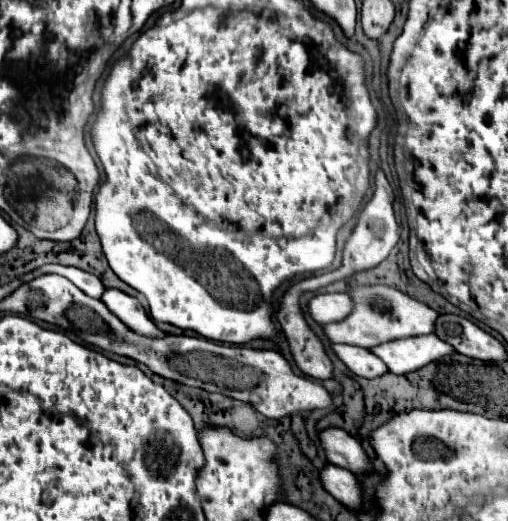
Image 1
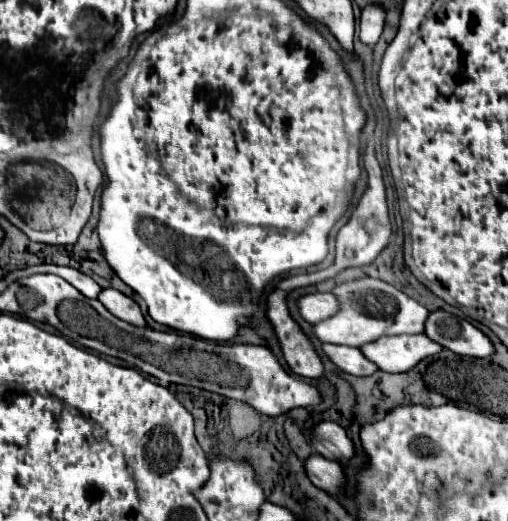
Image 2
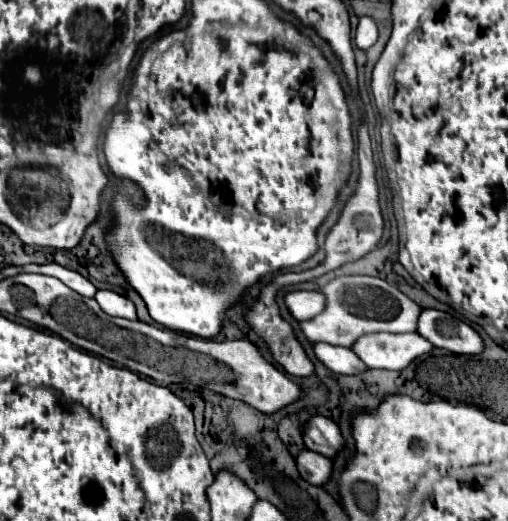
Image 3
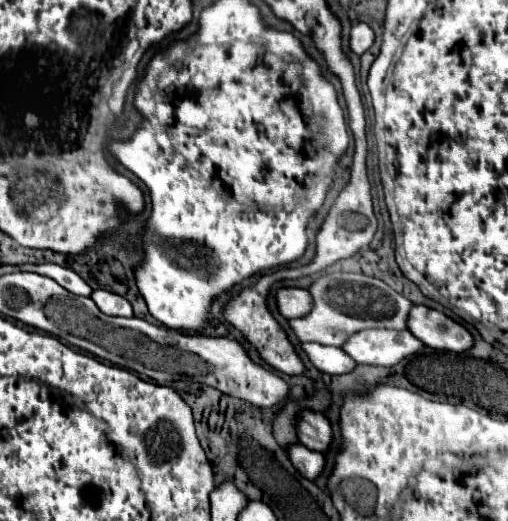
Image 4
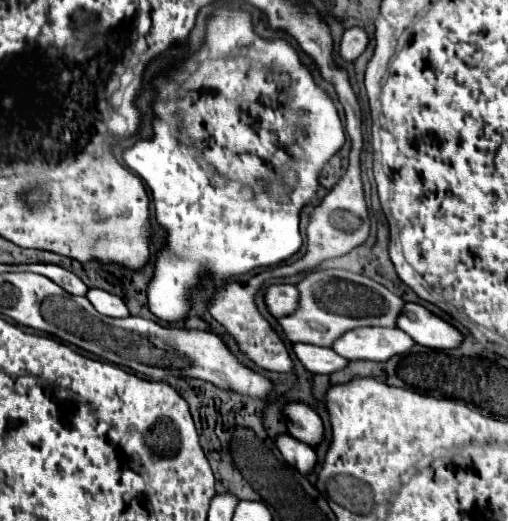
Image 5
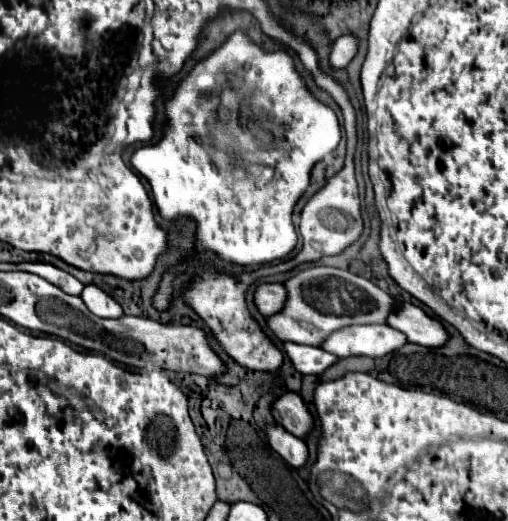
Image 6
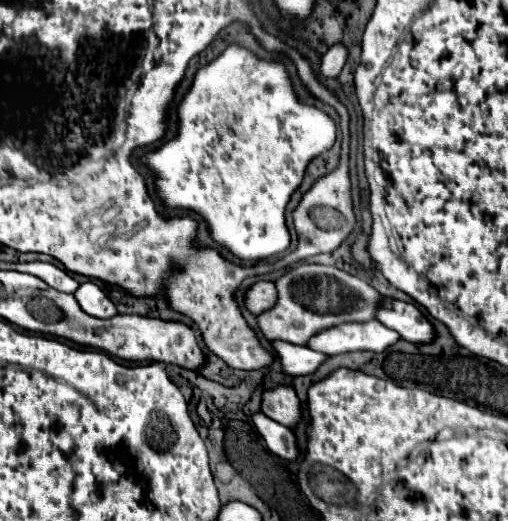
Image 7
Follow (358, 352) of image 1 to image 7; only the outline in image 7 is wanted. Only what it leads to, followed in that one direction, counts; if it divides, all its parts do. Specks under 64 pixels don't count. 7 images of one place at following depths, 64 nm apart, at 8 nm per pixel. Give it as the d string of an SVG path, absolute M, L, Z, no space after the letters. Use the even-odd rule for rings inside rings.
M272 342L276 360L282 366L282 372L288 376L312 374L328 356L310 350L308 346L296 346L288 342Z

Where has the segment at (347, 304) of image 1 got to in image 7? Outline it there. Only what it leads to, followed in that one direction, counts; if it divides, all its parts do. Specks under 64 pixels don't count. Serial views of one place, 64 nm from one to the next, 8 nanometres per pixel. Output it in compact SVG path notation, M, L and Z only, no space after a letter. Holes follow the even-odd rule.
M256 282L246 290L244 296L244 306L252 312L252 314L260 314L266 312L268 308L272 308L276 302L276 286L272 282Z

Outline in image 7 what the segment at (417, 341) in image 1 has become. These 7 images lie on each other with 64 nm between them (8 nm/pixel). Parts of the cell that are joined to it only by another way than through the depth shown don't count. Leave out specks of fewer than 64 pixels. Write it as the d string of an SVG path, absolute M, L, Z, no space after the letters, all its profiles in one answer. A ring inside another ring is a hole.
M368 320L364 324L338 324L336 328L326 328L324 332L312 336L312 340L308 340L306 346L328 356L352 350L384 352L398 338L400 336L394 330L386 328L378 320Z

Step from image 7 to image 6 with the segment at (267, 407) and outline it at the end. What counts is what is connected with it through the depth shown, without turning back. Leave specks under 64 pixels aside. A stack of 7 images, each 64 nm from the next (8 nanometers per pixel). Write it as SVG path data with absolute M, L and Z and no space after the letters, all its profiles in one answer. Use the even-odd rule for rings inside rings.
M296 392L280 394L272 404L272 416L280 426L284 426L290 434L298 438L304 438L314 426L306 404Z

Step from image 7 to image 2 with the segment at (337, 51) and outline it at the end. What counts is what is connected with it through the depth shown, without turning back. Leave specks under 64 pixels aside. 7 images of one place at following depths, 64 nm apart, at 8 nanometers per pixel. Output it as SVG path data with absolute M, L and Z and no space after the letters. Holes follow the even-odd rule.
M368 6L360 16L360 42L374 46L384 28L384 12L380 6Z

